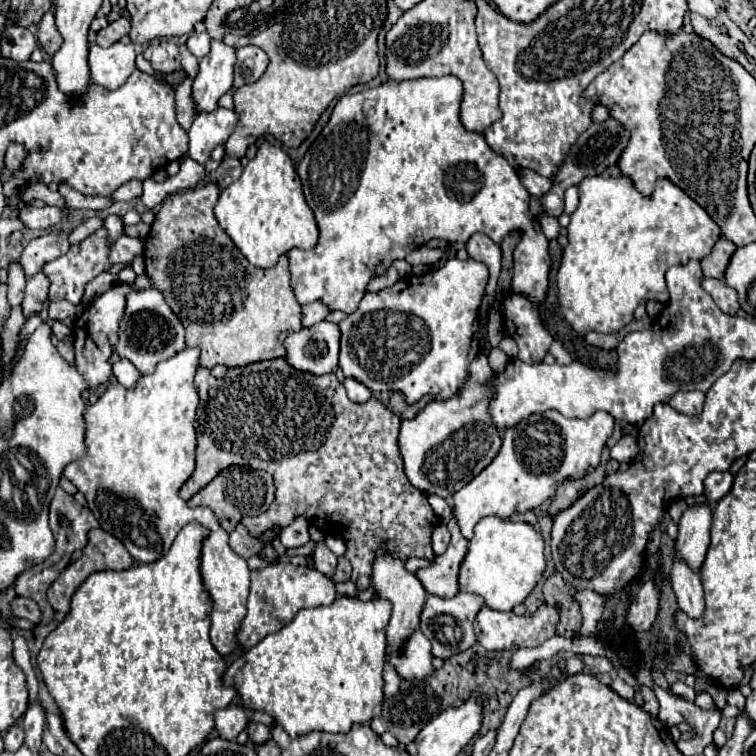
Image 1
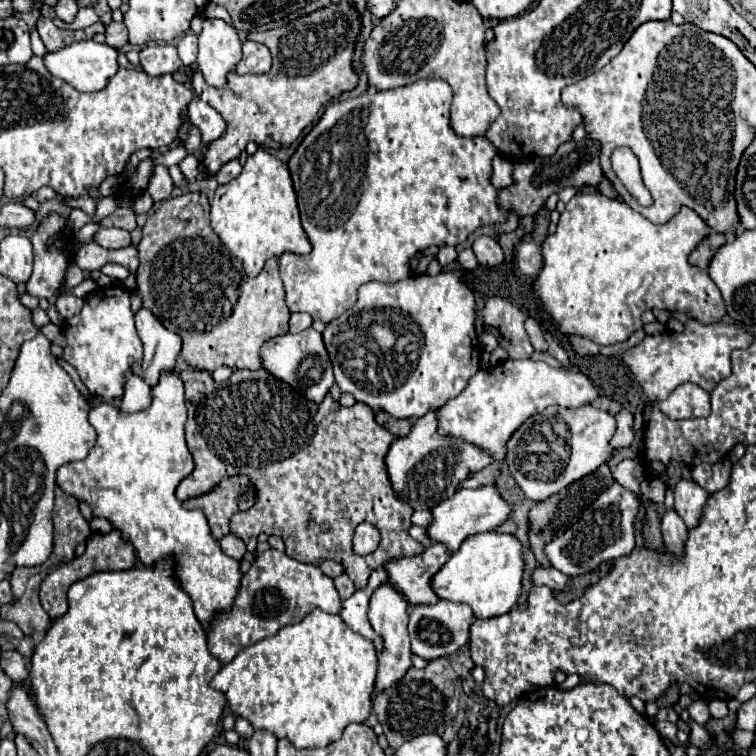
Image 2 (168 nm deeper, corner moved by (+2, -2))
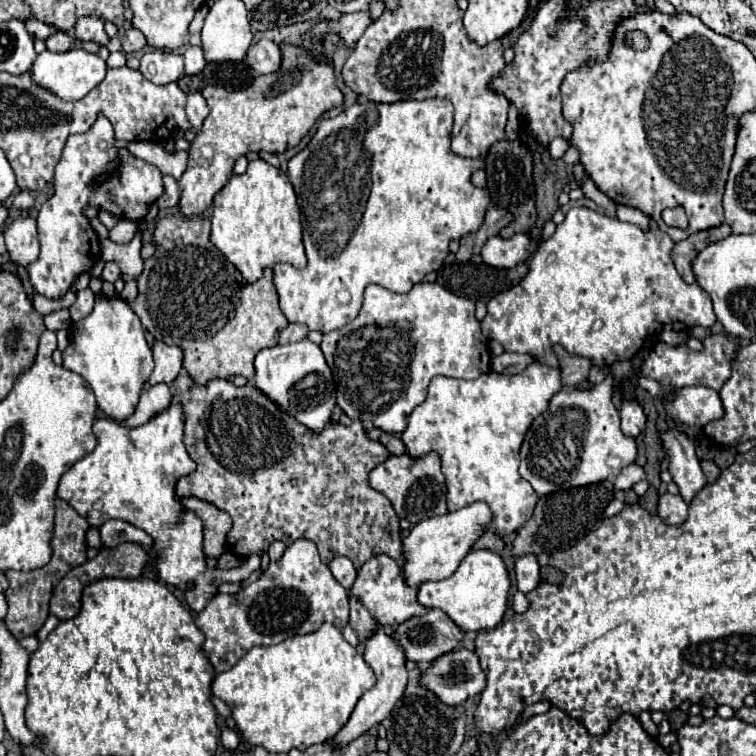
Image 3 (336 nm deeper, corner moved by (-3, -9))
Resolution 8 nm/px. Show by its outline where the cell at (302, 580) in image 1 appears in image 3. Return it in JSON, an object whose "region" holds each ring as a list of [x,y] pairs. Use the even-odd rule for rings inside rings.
{"region":[[[296,539],[284,553],[284,557],[278,563],[270,563],[270,567],[250,585],[240,589],[234,595],[222,595],[216,593],[210,603],[196,615],[196,627],[204,633],[202,653],[212,663],[216,673],[228,671],[234,667],[234,663],[256,645],[276,645],[288,637],[294,635],[306,635],[320,629],[322,623],[330,621],[338,629],[344,629],[348,625],[348,591],[334,579],[328,565],[322,563],[320,553],[316,549],[316,543],[310,539]]]}

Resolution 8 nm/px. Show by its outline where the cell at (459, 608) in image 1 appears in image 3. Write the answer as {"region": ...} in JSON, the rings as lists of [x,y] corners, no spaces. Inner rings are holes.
{"region":[[[430,609],[422,617],[412,617],[392,631],[394,641],[404,651],[406,659],[416,663],[430,663],[438,655],[452,651],[460,645],[464,633],[442,615],[438,609]]]}

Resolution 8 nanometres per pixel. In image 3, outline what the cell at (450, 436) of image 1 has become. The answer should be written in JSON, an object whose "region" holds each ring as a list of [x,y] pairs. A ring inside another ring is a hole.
{"region":[[[390,455],[384,463],[380,463],[376,469],[368,475],[370,487],[386,495],[400,519],[408,519],[414,525],[418,525],[424,519],[430,519],[434,515],[446,515],[446,489],[444,489],[444,475],[438,463],[438,455],[426,455],[426,459],[414,459],[410,455],[394,457]]]}

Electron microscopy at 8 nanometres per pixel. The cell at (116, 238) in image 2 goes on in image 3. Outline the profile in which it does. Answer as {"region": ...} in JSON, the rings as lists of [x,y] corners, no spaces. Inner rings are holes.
{"region":[[[120,219],[118,225],[114,229],[110,229],[110,241],[114,243],[128,243],[136,233],[136,221],[128,221]]]}

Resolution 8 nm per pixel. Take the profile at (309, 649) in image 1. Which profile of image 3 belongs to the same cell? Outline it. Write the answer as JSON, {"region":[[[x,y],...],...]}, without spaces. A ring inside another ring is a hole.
{"region":[[[324,623],[314,633],[294,635],[270,647],[252,647],[232,669],[214,677],[212,695],[220,697],[232,709],[232,719],[250,745],[262,745],[272,753],[288,753],[292,747],[302,751],[310,745],[332,739],[354,711],[358,699],[372,685],[374,671],[370,671],[362,653],[342,637],[340,629],[332,623]]]}

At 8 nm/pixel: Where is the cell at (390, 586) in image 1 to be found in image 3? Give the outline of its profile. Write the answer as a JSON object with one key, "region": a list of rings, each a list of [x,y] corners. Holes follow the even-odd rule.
{"region":[[[378,627],[376,633],[366,641],[364,661],[372,667],[372,671],[374,671],[374,675],[376,675],[376,685],[374,685],[372,689],[368,689],[368,691],[360,697],[360,701],[358,701],[358,705],[354,707],[354,711],[352,711],[348,723],[332,737],[330,745],[332,745],[334,749],[346,747],[348,743],[352,743],[354,739],[358,739],[360,735],[368,733],[374,725],[382,723],[382,721],[392,713],[396,701],[398,701],[398,699],[402,697],[402,693],[404,693],[406,679],[408,679],[408,673],[406,673],[406,667],[404,667],[406,657],[402,655],[402,649],[400,649],[400,647],[394,643],[394,639],[390,637],[390,629]]]}

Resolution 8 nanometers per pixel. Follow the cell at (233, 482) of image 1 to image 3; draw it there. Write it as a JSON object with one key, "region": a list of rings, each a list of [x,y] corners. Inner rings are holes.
{"region":[[[188,497],[188,499],[180,499],[180,503],[196,513],[202,519],[204,525],[204,555],[218,559],[224,553],[226,547],[226,535],[232,527],[232,519],[226,511],[214,507],[212,503],[200,501],[196,497]]]}

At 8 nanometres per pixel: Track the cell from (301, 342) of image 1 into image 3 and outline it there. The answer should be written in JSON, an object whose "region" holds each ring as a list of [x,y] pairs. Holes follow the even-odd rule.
{"region":[[[304,339],[298,343],[262,349],[254,359],[254,367],[254,387],[260,389],[272,403],[276,403],[282,413],[296,419],[312,433],[320,433],[326,427],[326,423],[330,421],[330,413],[336,405],[334,381],[330,375],[330,367],[326,365],[326,359],[316,343]]]}

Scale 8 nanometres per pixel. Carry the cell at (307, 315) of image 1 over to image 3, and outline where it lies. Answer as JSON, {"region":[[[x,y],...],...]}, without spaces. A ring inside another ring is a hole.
{"region":[[[290,323],[286,329],[280,331],[278,335],[278,343],[284,345],[284,343],[294,343],[294,341],[302,341],[306,339],[308,335],[308,327],[306,325],[300,325],[300,323]]]}

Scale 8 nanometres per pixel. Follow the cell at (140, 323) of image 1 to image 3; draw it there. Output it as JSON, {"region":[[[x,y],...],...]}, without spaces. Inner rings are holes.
{"region":[[[154,343],[154,371],[150,375],[150,385],[156,383],[172,383],[180,369],[182,369],[182,349],[180,347],[170,347],[166,343]]]}

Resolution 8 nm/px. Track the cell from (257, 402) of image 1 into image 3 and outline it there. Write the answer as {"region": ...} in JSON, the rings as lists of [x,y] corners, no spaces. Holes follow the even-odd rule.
{"region":[[[184,369],[170,383],[170,391],[172,403],[180,403],[184,409],[186,451],[196,463],[196,471],[178,479],[176,495],[180,499],[196,497],[208,501],[232,517],[234,525],[230,535],[226,535],[230,553],[246,559],[252,553],[262,555],[274,541],[290,545],[296,539],[310,539],[318,545],[324,563],[344,555],[360,569],[368,559],[380,553],[402,561],[400,519],[394,513],[392,503],[366,483],[368,473],[384,463],[390,453],[382,443],[366,437],[360,421],[354,421],[350,427],[328,423],[322,433],[314,435],[310,429],[278,411],[278,407],[274,407],[274,403],[270,403],[256,387],[236,387],[226,379],[214,379],[202,387],[196,385]]]}

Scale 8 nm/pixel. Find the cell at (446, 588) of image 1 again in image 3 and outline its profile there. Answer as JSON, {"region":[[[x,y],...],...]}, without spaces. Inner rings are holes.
{"region":[[[376,555],[368,559],[362,569],[358,571],[358,577],[350,589],[350,597],[362,601],[362,605],[372,613],[372,617],[380,625],[390,625],[396,627],[398,623],[416,617],[416,615],[426,615],[426,607],[418,605],[416,601],[416,587],[408,587],[402,579],[402,567],[398,561],[390,559],[388,555]]]}

